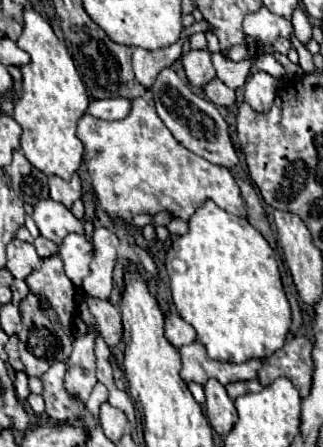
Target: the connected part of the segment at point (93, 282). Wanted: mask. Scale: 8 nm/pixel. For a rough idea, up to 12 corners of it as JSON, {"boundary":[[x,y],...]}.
{"boundary":[[107,228],[93,232],[95,256],[83,290],[109,300],[119,238]]}

